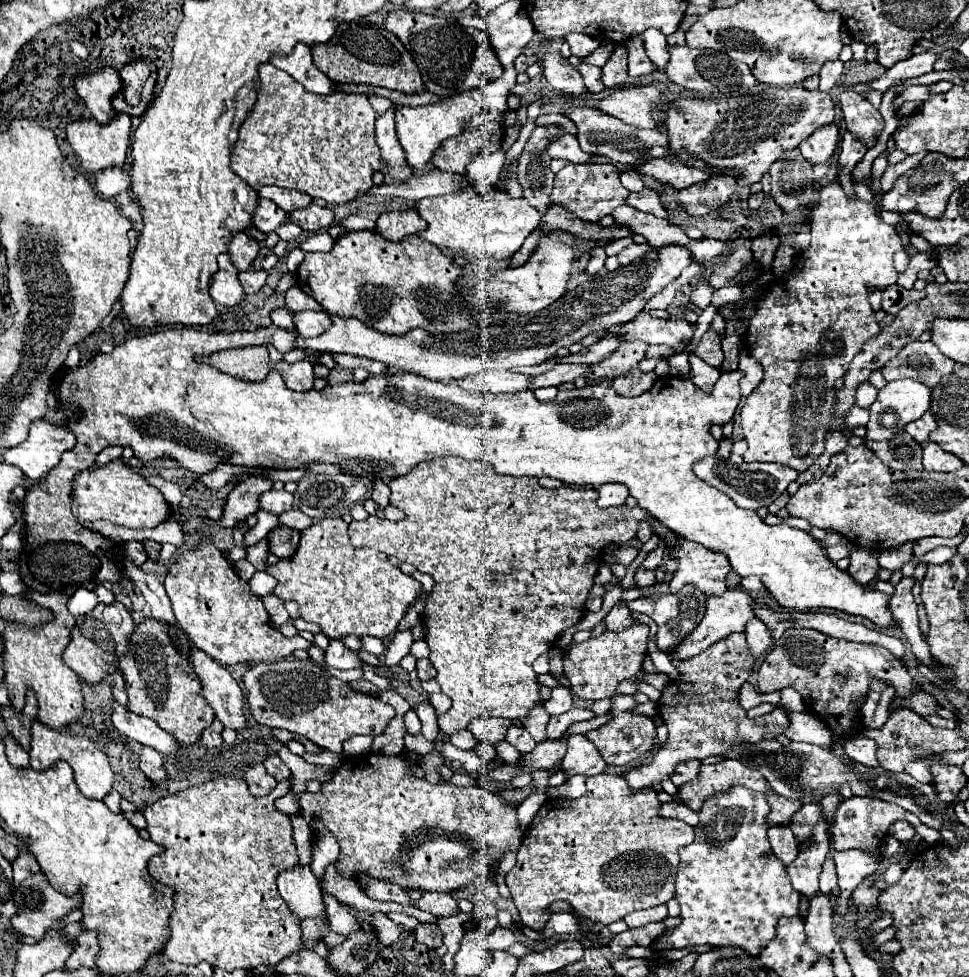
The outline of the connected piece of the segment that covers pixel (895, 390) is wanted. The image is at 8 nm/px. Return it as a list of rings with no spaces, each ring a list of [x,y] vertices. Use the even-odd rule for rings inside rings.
[[[896,380],[888,382],[880,392],[876,402],[870,406],[870,422],[866,424],[866,440],[890,440],[896,432],[904,432],[904,424],[918,420],[930,408],[930,390],[916,380]]]

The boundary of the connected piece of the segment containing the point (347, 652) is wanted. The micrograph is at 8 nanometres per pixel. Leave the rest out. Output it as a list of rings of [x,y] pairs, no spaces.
[[[330,640],[328,648],[326,648],[326,662],[328,662],[328,666],[342,668],[342,670],[362,666],[360,656],[354,650],[350,650],[348,646],[344,646],[342,640]]]

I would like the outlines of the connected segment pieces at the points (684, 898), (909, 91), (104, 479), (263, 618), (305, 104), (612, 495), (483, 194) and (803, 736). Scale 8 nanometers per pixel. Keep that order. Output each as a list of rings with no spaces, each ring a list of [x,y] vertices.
[[[734,786],[730,788],[728,792],[722,792],[722,794],[716,794],[712,798],[708,798],[704,802],[704,806],[700,808],[700,822],[694,826],[694,842],[690,846],[684,846],[680,848],[680,866],[678,866],[678,874],[676,874],[676,900],[680,902],[680,908],[682,908],[682,924],[674,928],[672,934],[668,936],[660,936],[656,938],[654,946],[660,944],[660,948],[688,948],[688,946],[700,946],[700,944],[710,944],[710,946],[726,946],[726,944],[734,944],[734,946],[740,946],[744,948],[746,952],[750,952],[752,956],[760,956],[760,952],[766,948],[766,944],[774,938],[776,934],[776,920],[780,916],[794,916],[796,914],[796,908],[800,904],[800,894],[792,888],[792,882],[786,874],[786,866],[774,856],[772,852],[772,846],[768,842],[768,814],[770,814],[770,804],[766,800],[766,796],[762,792],[752,792],[752,790],[746,790],[742,786]]]
[[[908,86],[900,96],[896,96],[896,100],[892,102],[894,110],[900,110],[904,102],[908,100],[918,100],[918,102],[924,102],[928,98],[928,90],[930,86]]]
[[[120,458],[84,470],[74,482],[72,496],[78,500],[78,518],[82,522],[108,520],[124,528],[156,528],[168,520],[168,504],[164,496],[154,486],[146,484],[144,476],[136,474]]]
[[[200,540],[196,548],[182,552],[182,556],[170,566],[164,578],[164,588],[178,624],[194,646],[214,660],[220,660],[224,666],[240,662],[276,662],[288,658],[298,648],[306,650],[310,646],[310,642],[300,636],[282,636],[270,624],[262,600],[252,594],[248,582],[236,574],[212,540]]]
[[[264,62],[258,66],[258,96],[256,102],[252,106],[252,110],[248,112],[246,120],[242,122],[240,130],[238,130],[238,140],[232,146],[232,170],[244,180],[248,182],[252,188],[260,188],[260,186],[280,186],[280,188],[292,188],[292,190],[300,190],[306,192],[310,196],[322,198],[328,204],[342,204],[342,202],[350,202],[354,198],[358,198],[362,192],[366,192],[372,186],[372,174],[378,170],[384,170],[386,164],[380,156],[380,148],[376,144],[376,136],[374,136],[374,120],[376,120],[376,112],[368,102],[366,94],[342,94],[342,92],[334,92],[334,94],[312,94],[308,92],[304,86],[300,86],[292,76],[288,76],[288,72],[278,70],[276,66],[272,66],[270,62]]]
[[[604,484],[598,488],[598,494],[598,506],[608,508],[624,504],[628,498],[628,488],[624,488],[624,484]]]
[[[468,184],[460,188],[454,194],[434,196],[420,200],[420,214],[428,222],[428,228],[418,232],[420,238],[428,240],[436,248],[448,248],[450,252],[462,254],[466,258],[478,258],[478,260],[506,260],[512,258],[516,250],[520,250],[522,242],[538,228],[540,214],[536,208],[532,208],[524,198],[510,198],[504,190],[494,186],[474,186]]]
[[[786,712],[788,714],[788,728],[784,734],[794,742],[810,742],[810,744],[826,744],[824,748],[832,748],[832,734],[828,728],[822,726],[820,720],[806,712]]]

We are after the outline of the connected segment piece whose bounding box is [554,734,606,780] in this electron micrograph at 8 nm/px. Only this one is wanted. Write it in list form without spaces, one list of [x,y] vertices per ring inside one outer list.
[[[572,734],[566,740],[568,740],[566,756],[562,758],[558,770],[554,770],[554,772],[564,772],[566,780],[570,778],[570,774],[596,776],[596,774],[606,772],[604,758],[600,756],[598,748],[584,734]]]

